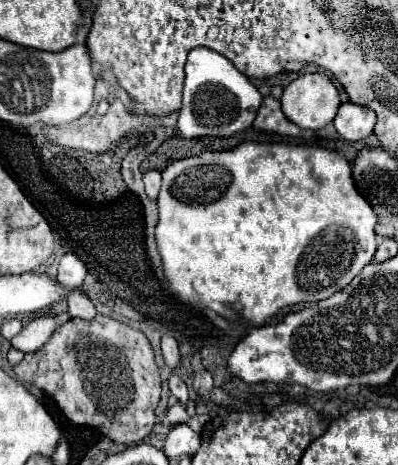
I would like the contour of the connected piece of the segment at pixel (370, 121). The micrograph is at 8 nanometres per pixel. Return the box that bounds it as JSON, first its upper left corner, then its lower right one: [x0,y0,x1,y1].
[334,102,376,140]

